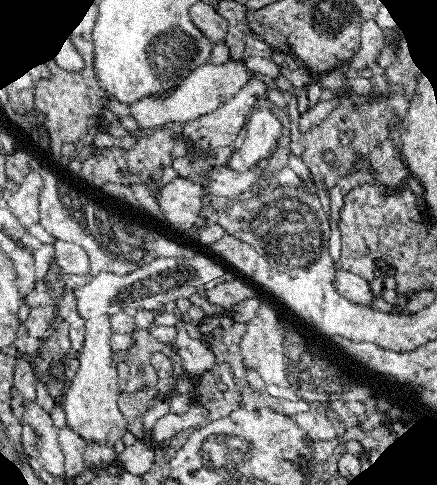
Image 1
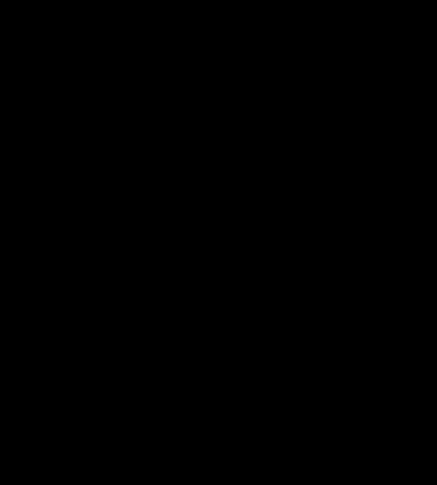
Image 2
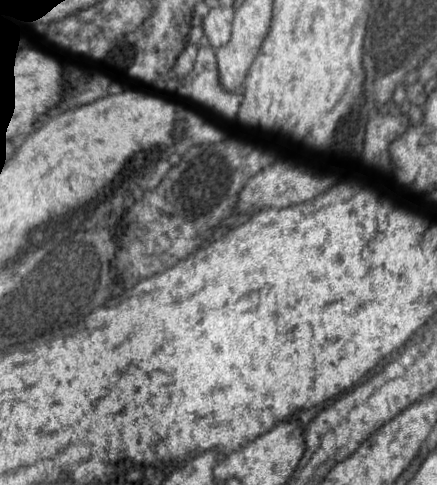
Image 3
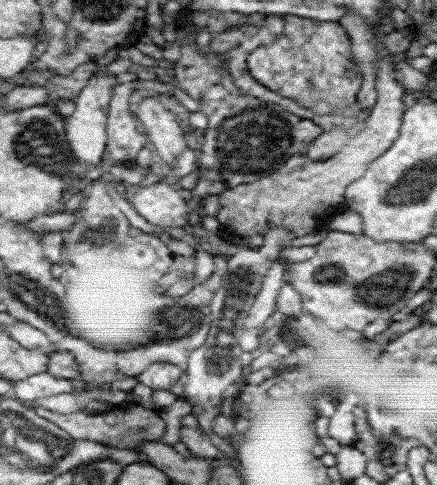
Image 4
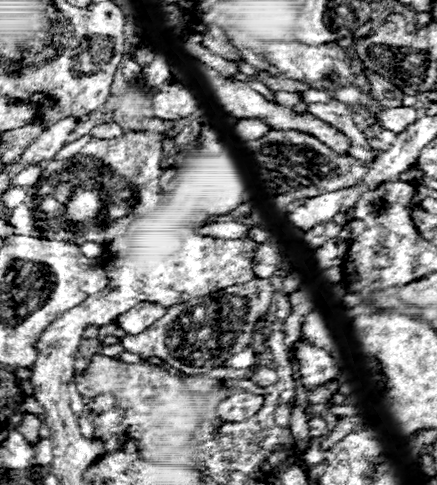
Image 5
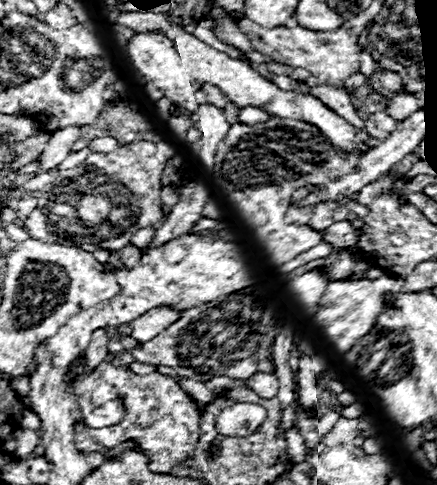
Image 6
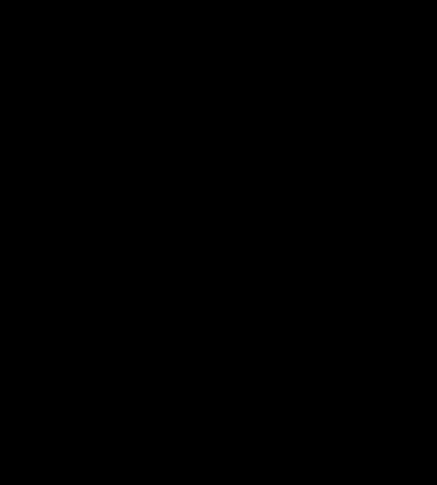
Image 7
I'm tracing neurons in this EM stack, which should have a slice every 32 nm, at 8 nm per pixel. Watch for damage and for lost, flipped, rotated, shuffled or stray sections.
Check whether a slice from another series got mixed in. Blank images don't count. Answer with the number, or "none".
3

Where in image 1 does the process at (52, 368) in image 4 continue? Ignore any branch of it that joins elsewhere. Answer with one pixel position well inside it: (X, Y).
(17, 164)

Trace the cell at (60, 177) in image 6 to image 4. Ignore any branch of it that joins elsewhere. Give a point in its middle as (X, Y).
(350, 280)

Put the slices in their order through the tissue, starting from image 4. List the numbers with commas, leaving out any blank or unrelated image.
4, 1, 5, 6

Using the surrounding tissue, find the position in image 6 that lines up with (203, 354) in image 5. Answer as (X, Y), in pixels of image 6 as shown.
(211, 361)

